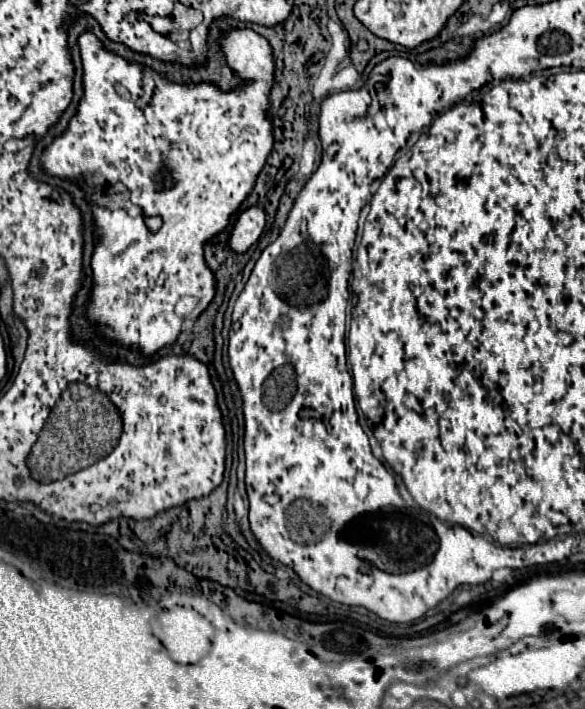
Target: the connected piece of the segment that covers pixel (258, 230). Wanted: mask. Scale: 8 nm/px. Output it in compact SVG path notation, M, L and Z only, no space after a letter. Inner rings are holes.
M255 206L255 208L241 212L233 226L233 232L231 232L231 240L229 240L231 248L239 254L245 252L251 244L255 244L259 240L265 226L267 226L267 222L265 222L263 208Z

